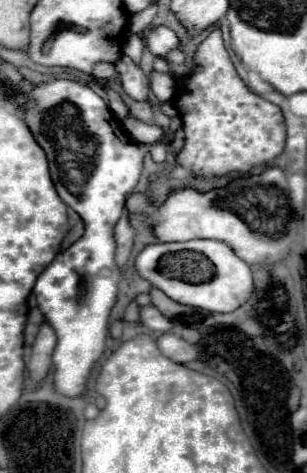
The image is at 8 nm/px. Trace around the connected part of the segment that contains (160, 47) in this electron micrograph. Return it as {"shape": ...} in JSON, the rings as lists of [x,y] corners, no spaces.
{"shape":[[[159,25],[159,27],[153,27],[147,37],[145,37],[145,45],[147,49],[157,55],[157,57],[165,57],[165,53],[169,49],[175,49],[179,45],[179,39],[175,35],[173,29],[165,27],[165,25]]]}

